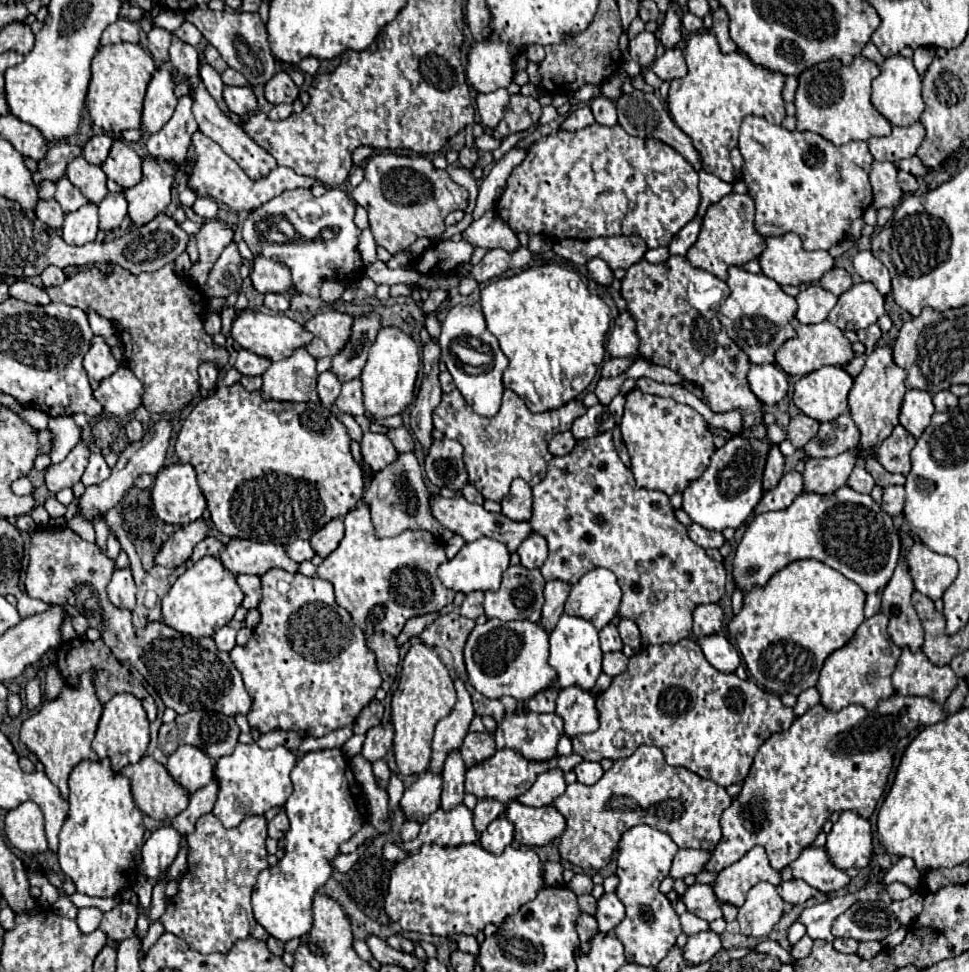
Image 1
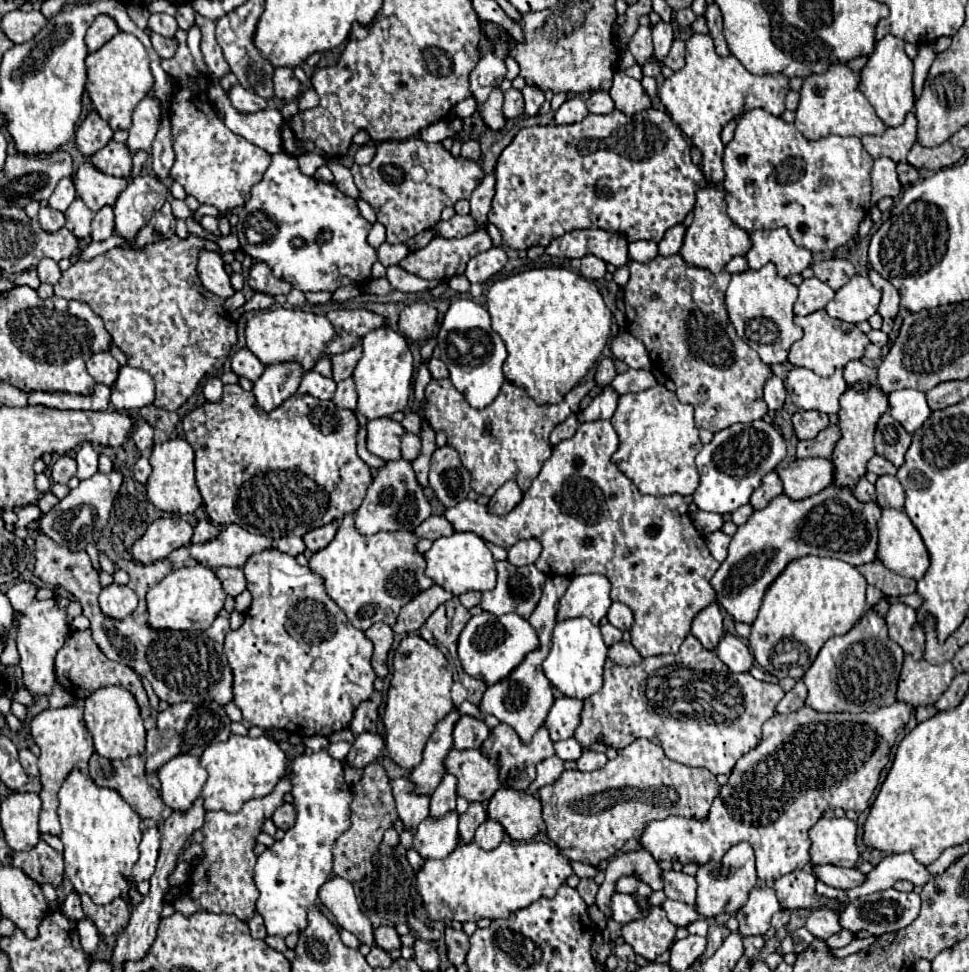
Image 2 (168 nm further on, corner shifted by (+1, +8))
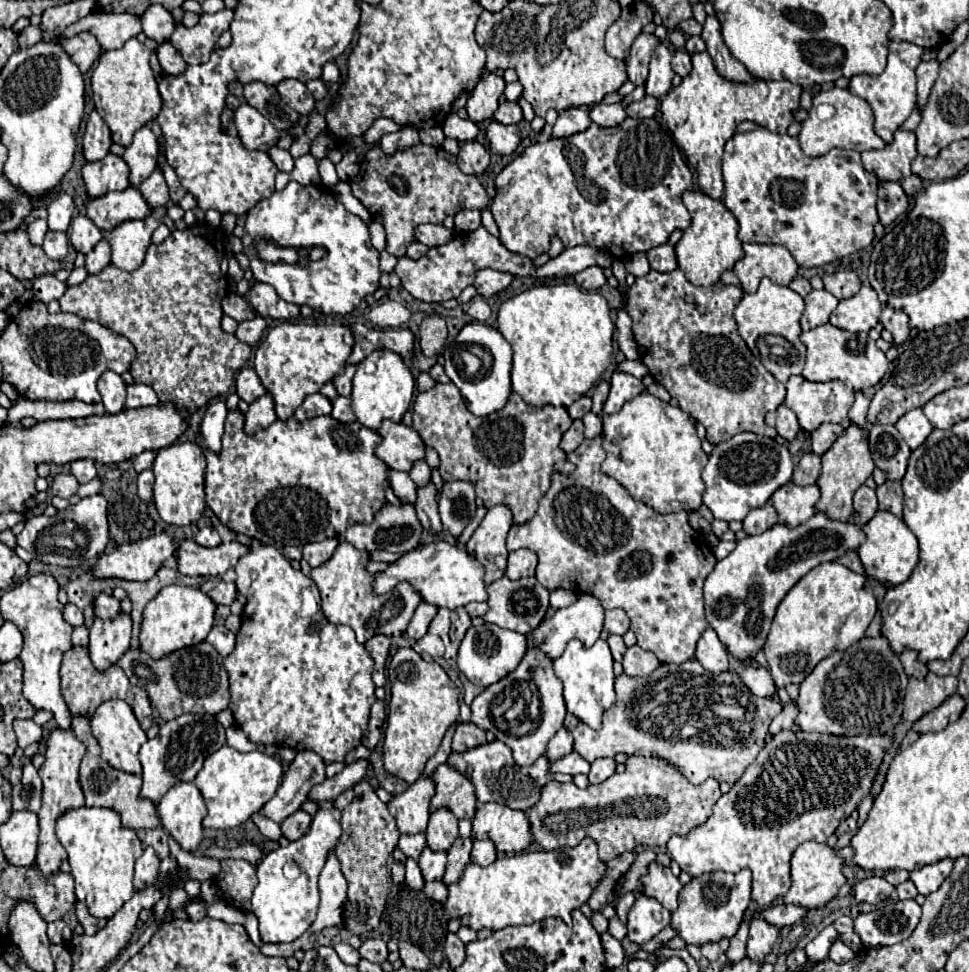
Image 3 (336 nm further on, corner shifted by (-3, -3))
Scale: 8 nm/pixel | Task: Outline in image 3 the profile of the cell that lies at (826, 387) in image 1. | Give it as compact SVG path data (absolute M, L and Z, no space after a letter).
M792 375L786 383L786 389L788 389L788 393L786 393L784 405L796 413L798 423L804 431L812 431L824 421L828 421L828 423L844 421L848 417L848 409L854 403L854 389L850 385L846 385L844 381L812 383L812 381L806 381L802 375Z

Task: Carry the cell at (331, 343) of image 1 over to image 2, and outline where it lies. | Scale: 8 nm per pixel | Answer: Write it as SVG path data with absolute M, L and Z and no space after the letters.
M332 310L326 316L334 330L336 330L336 338L328 344L326 354L334 356L334 354L342 354L348 352L352 346L360 344L360 340L386 324L386 320L370 310Z

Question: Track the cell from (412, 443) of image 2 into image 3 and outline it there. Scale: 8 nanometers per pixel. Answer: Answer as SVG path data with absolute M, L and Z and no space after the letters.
M420 459L420 461L416 461L416 465L412 465L412 469L410 469L408 475L412 477L412 481L418 487L420 485L426 485L430 481L430 467L428 467L428 463L424 459Z

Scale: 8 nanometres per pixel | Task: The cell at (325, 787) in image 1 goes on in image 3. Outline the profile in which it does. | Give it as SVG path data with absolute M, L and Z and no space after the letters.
M316 801L318 811L312 815L312 825L304 837L298 841L292 841L288 847L278 847L276 851L268 853L256 867L258 871L258 885L252 895L252 913L258 917L260 923L260 937L264 943L292 943L296 941L316 919L318 909L318 877L324 869L324 861L328 859L328 853L334 851L342 837L342 825L340 825L340 811L334 807L334 801Z

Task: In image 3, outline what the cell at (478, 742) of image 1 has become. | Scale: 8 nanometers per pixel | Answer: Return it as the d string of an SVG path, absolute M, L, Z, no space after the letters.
M458 723L456 733L452 737L454 753L466 753L468 749L474 749L482 743L486 743L486 735L480 727L476 727L474 723Z

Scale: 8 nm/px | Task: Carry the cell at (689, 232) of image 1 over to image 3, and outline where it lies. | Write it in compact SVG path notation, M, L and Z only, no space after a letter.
M664 243L664 245L658 245L656 249L650 249L648 253L648 259L650 259L650 267L664 273L664 271L672 271L678 267L678 261L676 261L676 251L674 251L674 245L670 243Z

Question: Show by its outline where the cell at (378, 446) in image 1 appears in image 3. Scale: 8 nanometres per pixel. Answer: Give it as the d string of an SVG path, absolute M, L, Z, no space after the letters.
M384 421L378 435L382 437L382 443L376 447L376 457L382 459L390 469L408 473L414 461L424 459L424 443L412 427Z

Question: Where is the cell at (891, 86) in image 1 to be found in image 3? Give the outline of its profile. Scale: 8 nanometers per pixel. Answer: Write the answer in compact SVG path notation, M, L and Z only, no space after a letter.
M890 41L888 43L888 65L886 65L886 69L880 75L856 75L850 81L848 89L854 95L858 95L860 99L870 103L870 107L874 111L874 117L876 117L874 131L886 143L892 141L894 131L910 117L912 109L916 107L916 75L914 75L914 69L922 61L925 52L929 53L929 60L936 59L936 50L934 51L934 49L916 47L912 43Z

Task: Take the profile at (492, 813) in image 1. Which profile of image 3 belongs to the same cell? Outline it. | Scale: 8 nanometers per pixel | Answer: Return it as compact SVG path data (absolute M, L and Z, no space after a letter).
M458 837L454 841L454 845L450 847L450 851L448 851L448 867L446 867L446 873L444 873L444 879L442 879L446 885L458 881L460 875L462 875L462 869L470 863L472 843L474 843L474 837L468 837L468 839Z

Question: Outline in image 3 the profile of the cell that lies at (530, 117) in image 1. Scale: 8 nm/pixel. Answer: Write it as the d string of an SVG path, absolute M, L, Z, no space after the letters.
M506 101L502 103L496 113L494 113L494 119L508 125L508 123L520 123L522 121L522 109L518 103L512 103L512 101Z

